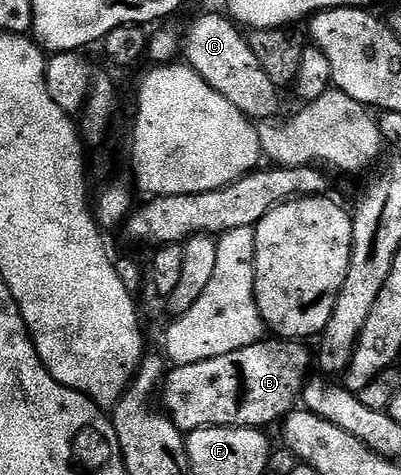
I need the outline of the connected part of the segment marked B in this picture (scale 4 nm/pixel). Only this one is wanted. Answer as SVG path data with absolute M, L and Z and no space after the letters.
M268 337L226 357L189 367L173 366L165 374L159 406L181 433L207 427L268 429L271 423L287 419L301 402L304 384L310 378L308 370L314 367L313 352L311 355L304 347L296 341Z

